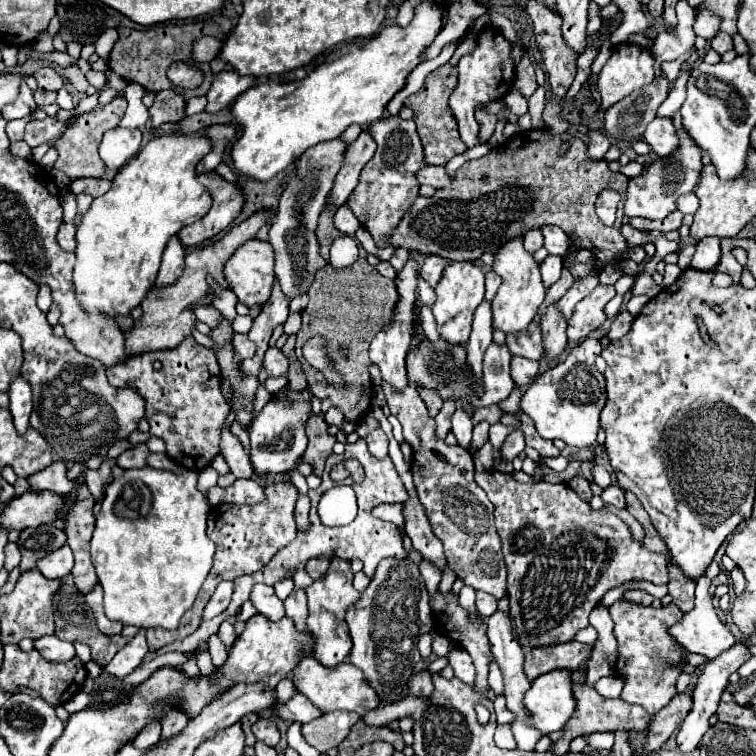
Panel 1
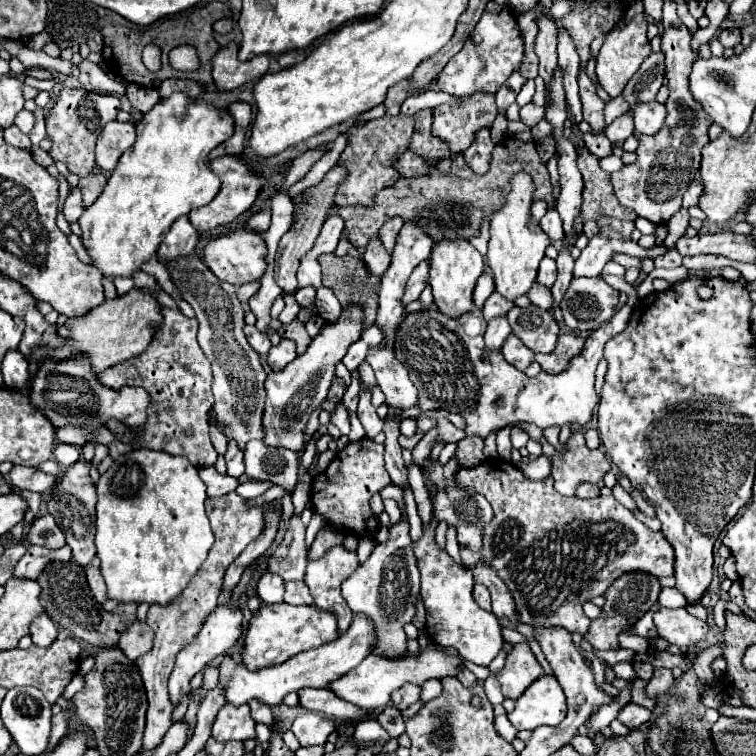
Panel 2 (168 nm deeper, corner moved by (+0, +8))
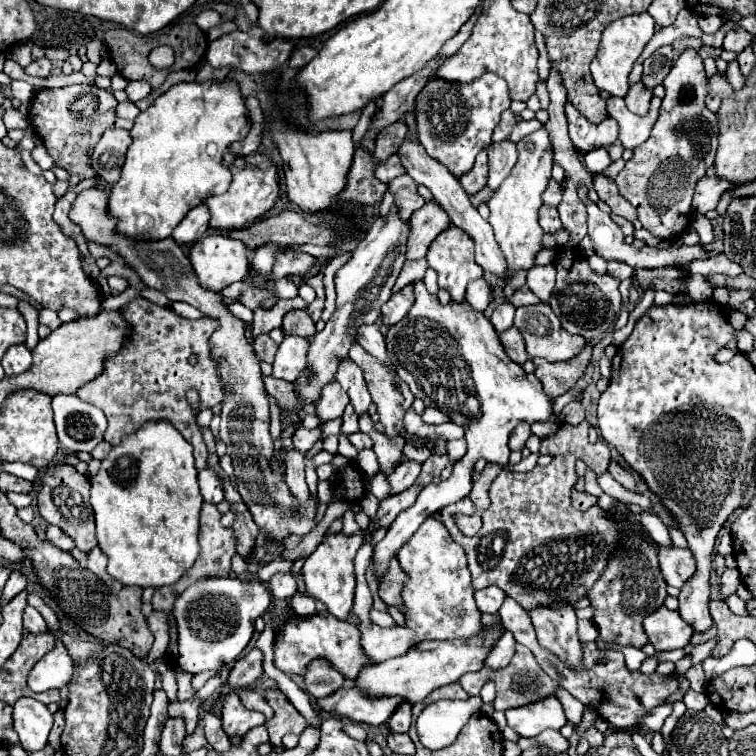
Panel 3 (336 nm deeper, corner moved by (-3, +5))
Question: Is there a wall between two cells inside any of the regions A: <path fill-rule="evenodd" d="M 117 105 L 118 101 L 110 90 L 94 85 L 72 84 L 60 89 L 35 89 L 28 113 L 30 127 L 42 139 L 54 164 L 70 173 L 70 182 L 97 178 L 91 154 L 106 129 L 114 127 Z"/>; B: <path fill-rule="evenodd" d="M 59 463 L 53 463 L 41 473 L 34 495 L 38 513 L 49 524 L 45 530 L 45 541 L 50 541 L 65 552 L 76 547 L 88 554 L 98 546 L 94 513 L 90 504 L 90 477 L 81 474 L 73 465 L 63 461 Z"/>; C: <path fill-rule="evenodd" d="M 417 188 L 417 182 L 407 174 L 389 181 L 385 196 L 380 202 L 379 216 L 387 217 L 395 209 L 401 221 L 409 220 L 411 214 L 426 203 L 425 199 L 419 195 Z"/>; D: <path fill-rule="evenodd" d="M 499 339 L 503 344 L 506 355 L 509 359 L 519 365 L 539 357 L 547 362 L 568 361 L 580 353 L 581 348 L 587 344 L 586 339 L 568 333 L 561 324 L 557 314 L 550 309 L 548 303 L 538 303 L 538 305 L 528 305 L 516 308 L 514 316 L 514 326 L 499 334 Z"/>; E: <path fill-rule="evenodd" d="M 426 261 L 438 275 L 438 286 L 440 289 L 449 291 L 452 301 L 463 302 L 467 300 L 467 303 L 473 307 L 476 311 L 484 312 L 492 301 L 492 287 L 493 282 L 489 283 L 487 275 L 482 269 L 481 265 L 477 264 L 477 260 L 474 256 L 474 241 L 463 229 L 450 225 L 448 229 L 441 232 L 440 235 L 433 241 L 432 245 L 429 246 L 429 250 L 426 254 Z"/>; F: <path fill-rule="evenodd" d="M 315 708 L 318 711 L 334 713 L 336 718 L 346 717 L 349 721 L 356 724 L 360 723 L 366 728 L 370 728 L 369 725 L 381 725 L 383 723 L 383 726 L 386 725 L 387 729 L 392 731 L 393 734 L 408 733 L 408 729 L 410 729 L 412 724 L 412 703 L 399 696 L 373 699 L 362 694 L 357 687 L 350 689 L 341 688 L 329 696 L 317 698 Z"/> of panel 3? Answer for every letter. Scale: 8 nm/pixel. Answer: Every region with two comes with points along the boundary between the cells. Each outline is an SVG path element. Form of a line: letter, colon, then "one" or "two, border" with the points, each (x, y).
A: one
B: two, border (49, 524), (60, 528), (76, 546)
C: one
D: two, border (513, 326), (519, 331), (525, 343), (526, 353), (530, 357)
E: two, border (485, 275), (473, 280), (466, 287), (465, 299)
F: two, border (404, 700), (390, 714), (386, 725)

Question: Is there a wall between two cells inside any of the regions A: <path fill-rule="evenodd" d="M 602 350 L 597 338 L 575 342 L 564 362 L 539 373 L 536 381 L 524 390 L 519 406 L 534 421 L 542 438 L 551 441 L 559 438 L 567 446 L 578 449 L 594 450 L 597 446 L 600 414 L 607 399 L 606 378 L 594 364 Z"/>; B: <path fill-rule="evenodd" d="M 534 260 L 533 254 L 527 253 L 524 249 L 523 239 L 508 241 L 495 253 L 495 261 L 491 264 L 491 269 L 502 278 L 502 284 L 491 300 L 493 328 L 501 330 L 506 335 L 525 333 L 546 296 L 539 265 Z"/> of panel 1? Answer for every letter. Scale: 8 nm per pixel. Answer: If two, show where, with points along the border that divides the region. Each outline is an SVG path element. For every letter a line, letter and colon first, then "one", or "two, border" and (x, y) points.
A: one
B: one

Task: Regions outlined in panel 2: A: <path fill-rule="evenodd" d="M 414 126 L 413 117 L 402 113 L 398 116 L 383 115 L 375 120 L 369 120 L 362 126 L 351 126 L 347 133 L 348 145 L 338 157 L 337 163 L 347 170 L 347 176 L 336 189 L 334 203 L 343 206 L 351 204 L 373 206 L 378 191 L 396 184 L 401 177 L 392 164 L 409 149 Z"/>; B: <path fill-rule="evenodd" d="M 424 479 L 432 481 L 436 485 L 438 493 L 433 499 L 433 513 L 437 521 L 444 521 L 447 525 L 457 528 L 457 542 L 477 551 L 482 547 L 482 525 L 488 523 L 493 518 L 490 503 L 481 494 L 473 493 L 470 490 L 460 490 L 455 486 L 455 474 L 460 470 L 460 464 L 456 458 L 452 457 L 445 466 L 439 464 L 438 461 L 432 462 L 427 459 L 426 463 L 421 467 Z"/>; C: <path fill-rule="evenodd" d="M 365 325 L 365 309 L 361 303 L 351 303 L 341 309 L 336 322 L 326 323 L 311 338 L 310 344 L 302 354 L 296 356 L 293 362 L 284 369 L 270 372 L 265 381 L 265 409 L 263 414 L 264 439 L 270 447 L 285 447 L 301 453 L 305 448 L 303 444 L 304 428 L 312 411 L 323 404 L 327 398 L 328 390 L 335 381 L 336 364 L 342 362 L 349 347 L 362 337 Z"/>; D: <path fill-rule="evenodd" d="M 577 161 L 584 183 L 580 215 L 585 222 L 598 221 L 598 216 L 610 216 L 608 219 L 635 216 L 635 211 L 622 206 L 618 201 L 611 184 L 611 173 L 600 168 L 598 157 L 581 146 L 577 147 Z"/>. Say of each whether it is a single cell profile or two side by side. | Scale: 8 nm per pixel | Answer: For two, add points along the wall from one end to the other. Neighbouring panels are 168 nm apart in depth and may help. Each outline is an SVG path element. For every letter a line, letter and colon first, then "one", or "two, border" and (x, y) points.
A: one
B: one
C: one
D: one

